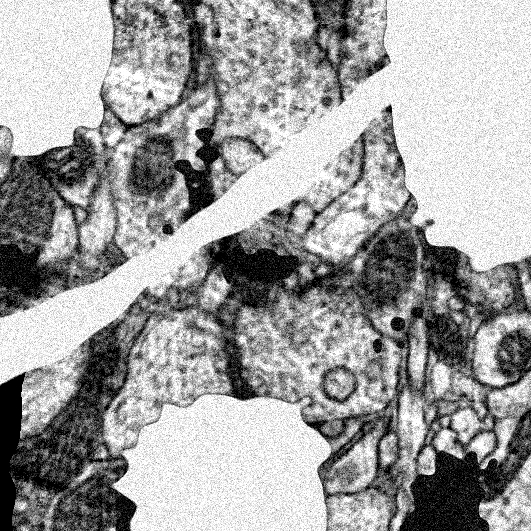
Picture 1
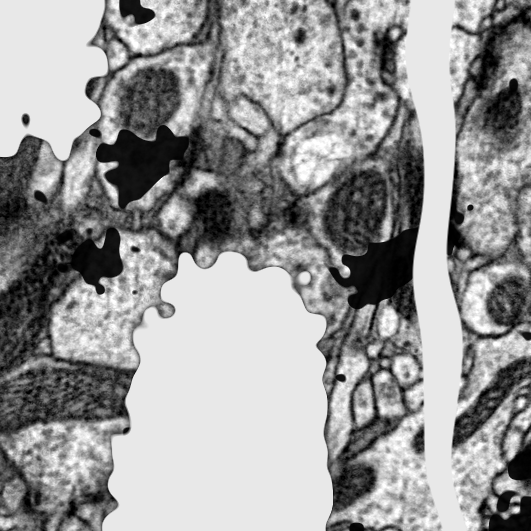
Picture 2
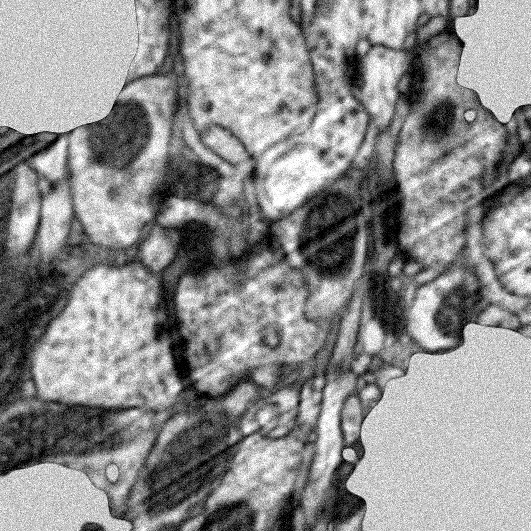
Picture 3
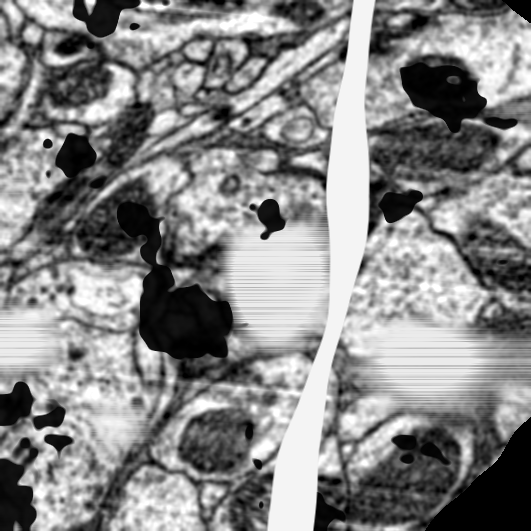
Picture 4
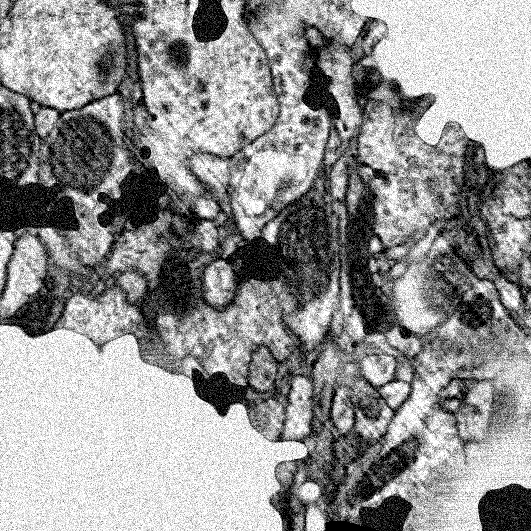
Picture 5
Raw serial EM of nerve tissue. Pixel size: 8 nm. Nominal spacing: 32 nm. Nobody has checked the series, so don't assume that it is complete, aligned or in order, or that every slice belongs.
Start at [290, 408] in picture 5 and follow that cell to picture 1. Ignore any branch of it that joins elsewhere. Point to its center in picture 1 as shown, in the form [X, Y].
[390, 447]

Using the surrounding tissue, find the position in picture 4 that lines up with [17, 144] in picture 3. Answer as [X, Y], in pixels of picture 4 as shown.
[339, 503]

